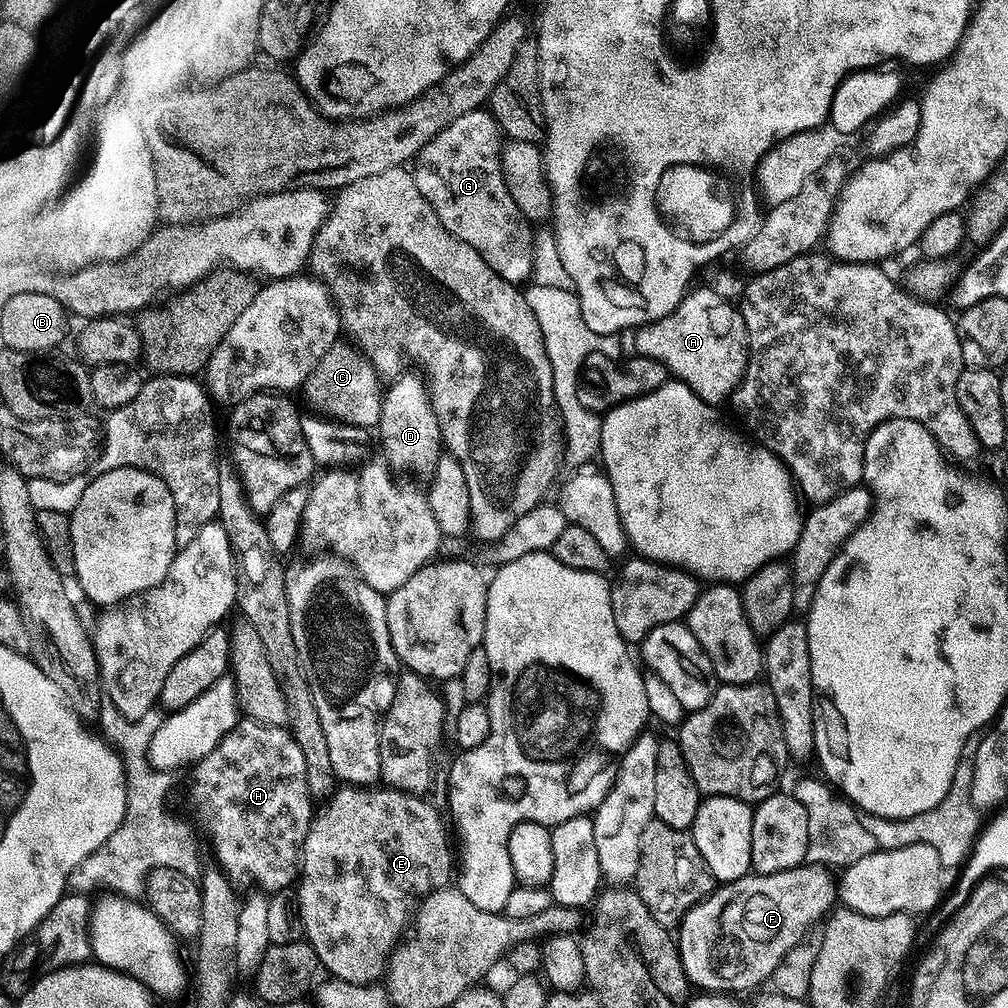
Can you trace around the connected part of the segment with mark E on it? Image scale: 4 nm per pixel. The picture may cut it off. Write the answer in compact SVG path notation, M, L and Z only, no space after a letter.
M340 786L332 795L323 801L324 804L315 809L312 823L308 826L308 833L304 839L304 847L300 850L298 865L298 879L294 884L296 902L300 905L300 921L304 927L302 936L312 947L319 967L328 971L327 975L333 980L342 982L375 985L385 975L390 964L390 957L396 951L404 931L409 931L414 917L417 915L421 903L427 900L432 892L440 888L449 887L452 876L452 848L448 845L448 832L440 821L440 816L427 804L427 799L412 796L408 792L399 792L396 788L387 786Z

